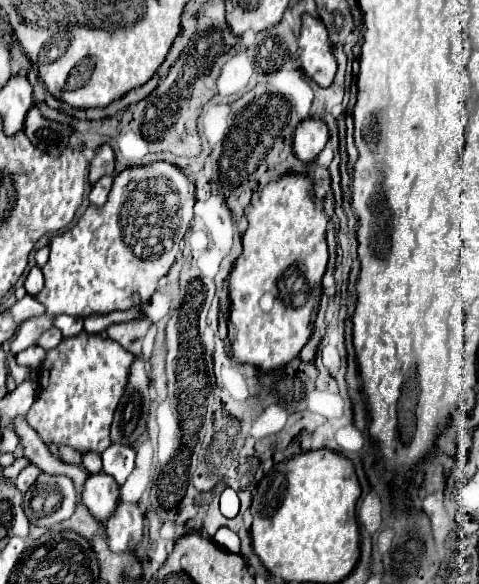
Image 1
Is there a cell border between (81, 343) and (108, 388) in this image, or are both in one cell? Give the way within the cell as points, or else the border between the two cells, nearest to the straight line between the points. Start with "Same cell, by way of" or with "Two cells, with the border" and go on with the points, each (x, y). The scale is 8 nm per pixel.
Same cell, by way of (78, 358), (99, 364)

